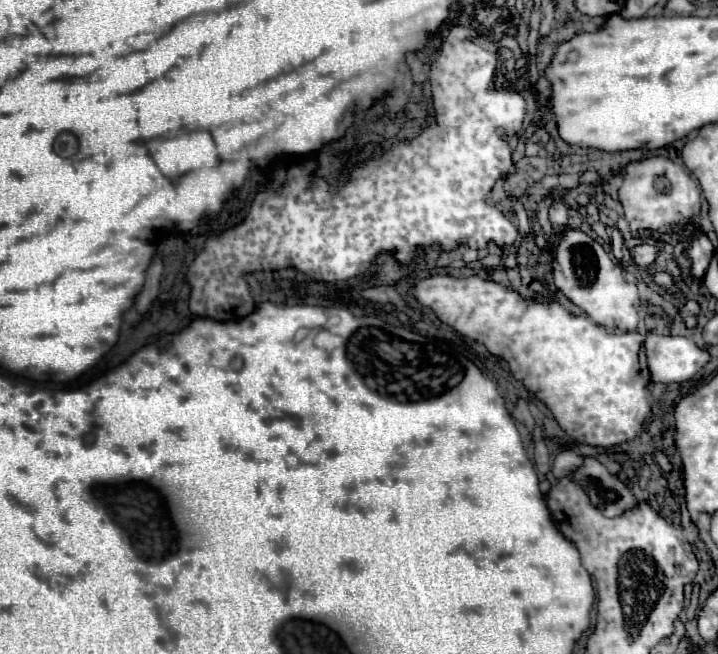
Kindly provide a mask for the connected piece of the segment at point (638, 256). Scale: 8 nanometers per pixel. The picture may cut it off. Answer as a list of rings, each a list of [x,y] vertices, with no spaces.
[[[649,244],[637,246],[635,252],[633,252],[633,260],[635,260],[635,264],[645,266],[645,268],[649,268],[649,266],[655,262],[655,256],[657,256],[657,250],[655,250],[653,246],[649,246]]]

